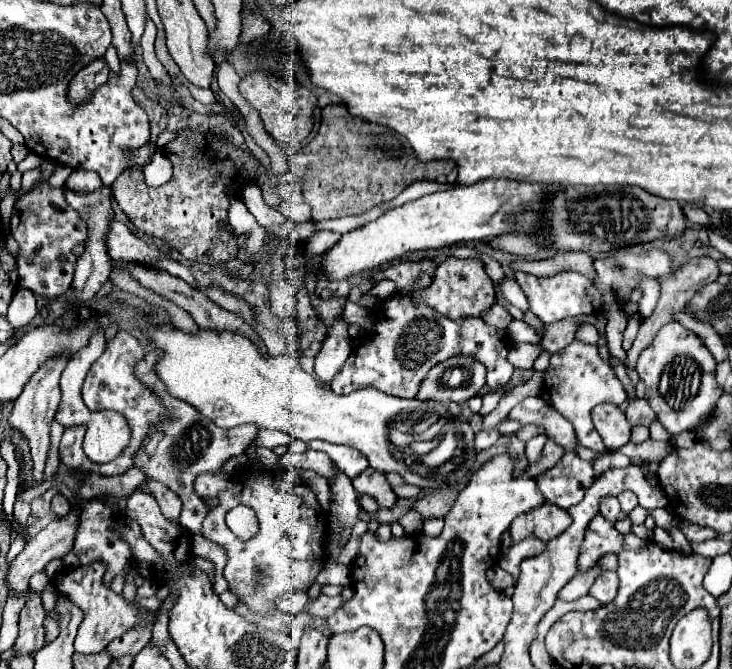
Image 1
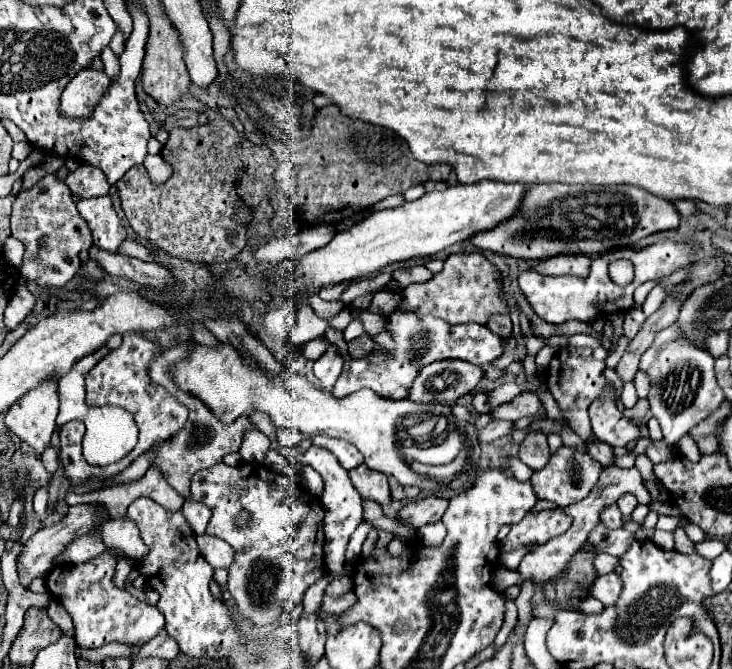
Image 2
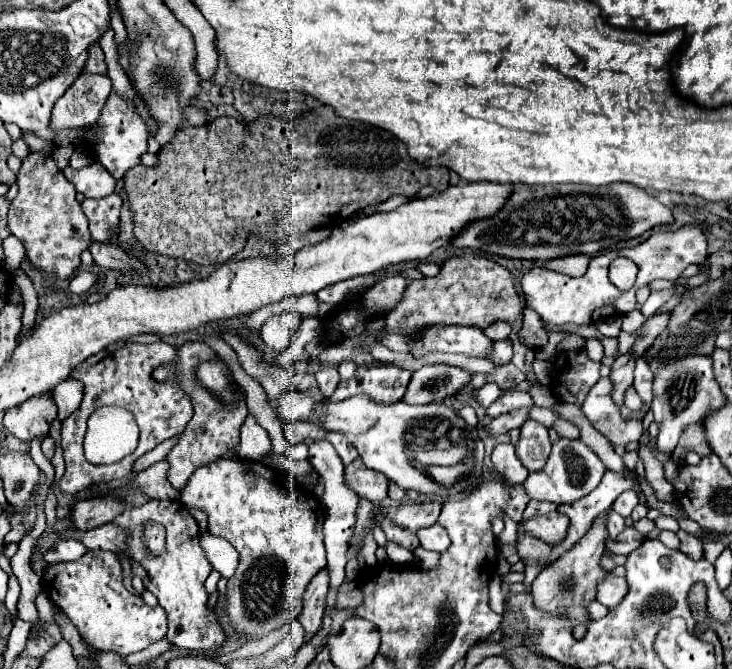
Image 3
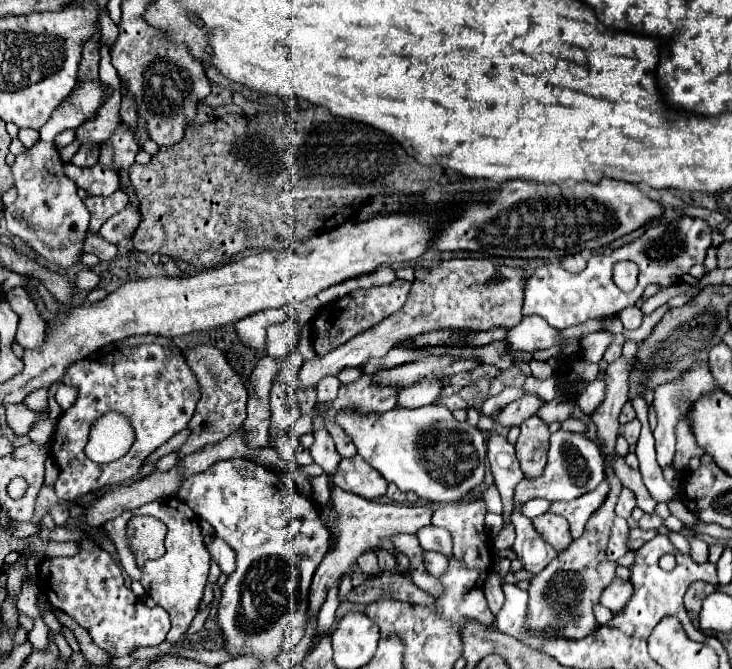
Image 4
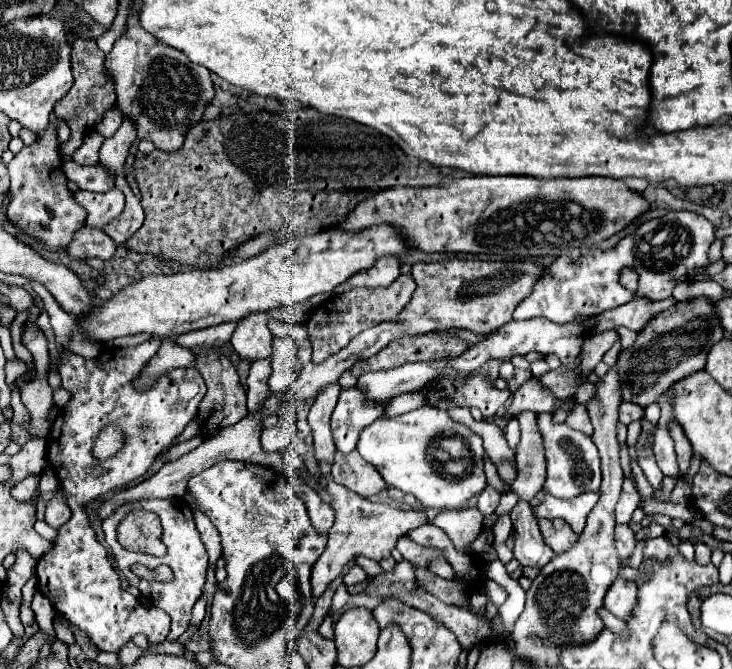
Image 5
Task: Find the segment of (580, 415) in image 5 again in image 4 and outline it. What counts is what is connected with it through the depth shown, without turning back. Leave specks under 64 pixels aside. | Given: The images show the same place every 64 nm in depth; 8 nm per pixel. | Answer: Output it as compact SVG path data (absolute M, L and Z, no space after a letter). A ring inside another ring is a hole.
M570 416L568 420L564 420L562 422L562 428L564 430L570 430L570 432L582 432L582 434L586 434L586 430L588 430L586 422L580 420L580 418L574 418L574 416Z

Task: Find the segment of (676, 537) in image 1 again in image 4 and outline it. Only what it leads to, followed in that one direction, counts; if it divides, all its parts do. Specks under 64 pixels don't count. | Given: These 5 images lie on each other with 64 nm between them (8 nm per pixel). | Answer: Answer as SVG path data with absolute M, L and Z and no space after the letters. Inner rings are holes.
M688 536L688 542L690 542L690 548L692 548L692 552L690 552L692 560L696 560L696 562L706 562L706 560L708 560L708 544L702 542L702 540L696 538L696 536Z

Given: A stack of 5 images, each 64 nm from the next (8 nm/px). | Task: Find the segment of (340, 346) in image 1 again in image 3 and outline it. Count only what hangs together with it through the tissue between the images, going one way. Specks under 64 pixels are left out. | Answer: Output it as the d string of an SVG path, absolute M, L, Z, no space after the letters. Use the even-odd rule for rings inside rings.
M322 368L322 370L316 374L316 382L318 382L318 388L320 388L322 396L324 396L324 398L330 398L332 392L338 388L338 382L340 382L338 368Z

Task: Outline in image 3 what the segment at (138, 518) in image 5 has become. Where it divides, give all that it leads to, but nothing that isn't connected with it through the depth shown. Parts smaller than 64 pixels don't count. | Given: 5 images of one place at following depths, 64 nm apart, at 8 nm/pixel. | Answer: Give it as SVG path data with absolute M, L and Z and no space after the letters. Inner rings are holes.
M156 522L144 524L144 546L148 556L160 556L166 552L164 538L166 538L166 530L162 524L156 524Z

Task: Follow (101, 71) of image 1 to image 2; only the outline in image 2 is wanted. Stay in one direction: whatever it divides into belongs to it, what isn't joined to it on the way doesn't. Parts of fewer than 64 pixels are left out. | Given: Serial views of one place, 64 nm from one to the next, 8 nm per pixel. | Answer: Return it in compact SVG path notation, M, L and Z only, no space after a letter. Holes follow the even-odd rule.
M92 68L80 70L74 80L64 88L60 98L60 112L70 120L86 120L94 114L92 108L102 100L110 86L110 78L104 72Z

